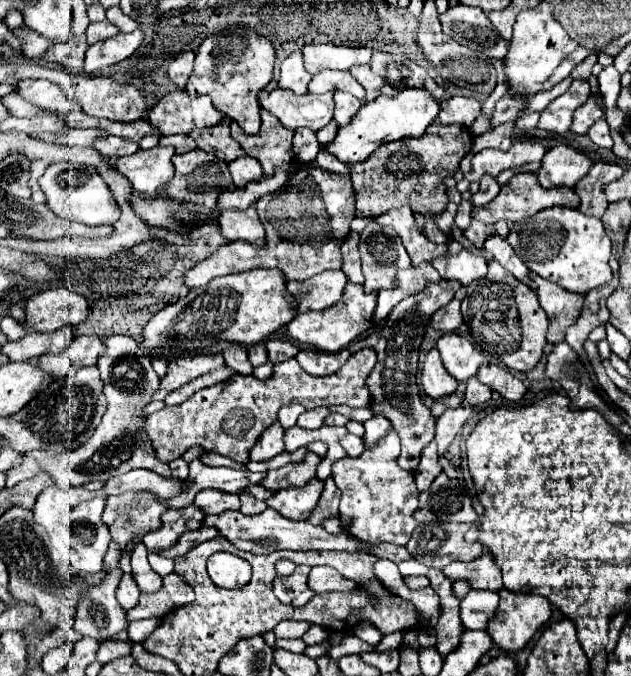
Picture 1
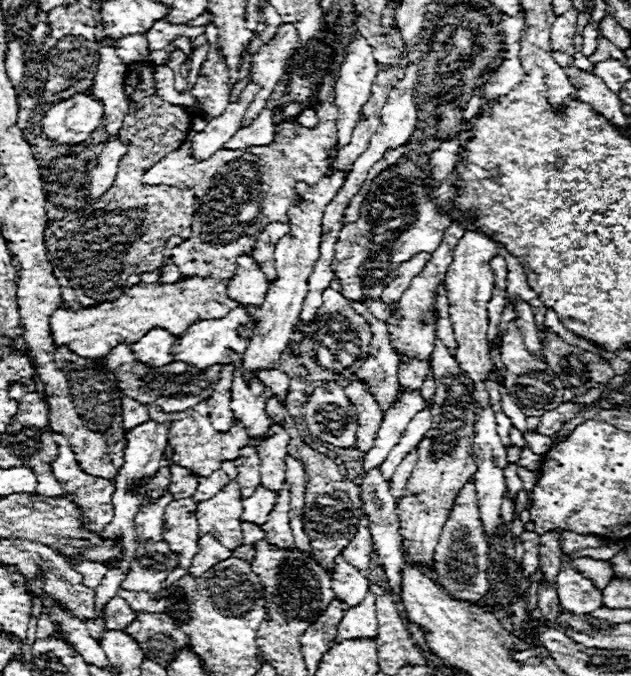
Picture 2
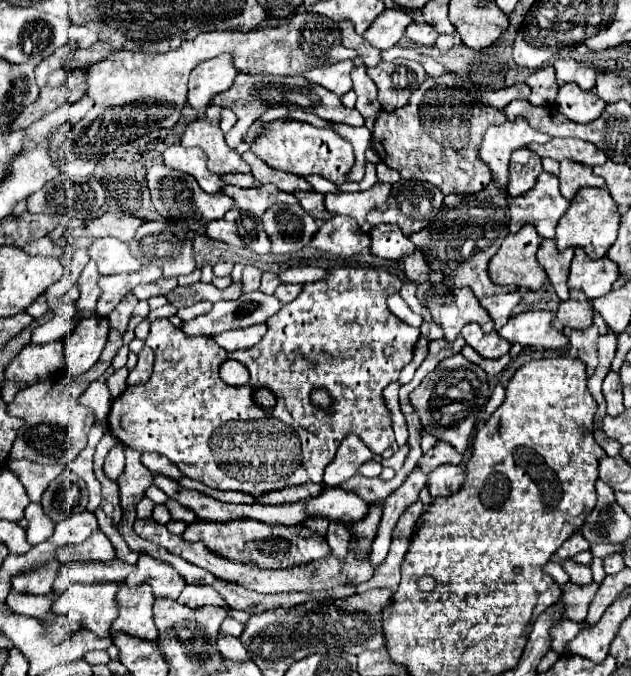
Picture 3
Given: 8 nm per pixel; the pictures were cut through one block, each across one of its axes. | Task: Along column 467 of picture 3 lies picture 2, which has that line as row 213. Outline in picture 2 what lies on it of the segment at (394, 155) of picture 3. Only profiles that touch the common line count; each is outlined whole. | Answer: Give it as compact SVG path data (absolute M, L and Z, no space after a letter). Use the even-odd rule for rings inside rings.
M144 62L144 64L128 66L126 78L124 78L124 94L132 100L132 112L128 112L118 132L120 142L128 142L128 152L120 160L120 168L112 186L86 210L78 212L78 216L72 218L72 214L68 214L62 220L54 220L46 224L44 240L48 248L48 258L54 266L60 266L64 270L66 278L72 278L72 288L80 304L100 304L106 300L116 300L120 296L120 288L124 288L126 278L130 274L154 272L156 268L160 268L164 260L164 254L160 252L164 250L170 236L188 238L192 232L190 226L196 210L196 196L188 186L168 188L168 186L142 184L142 176L148 168L152 168L152 164L156 164L164 154L182 146L194 118L186 106L174 106L170 102L164 102L154 92L156 92L154 64Z

